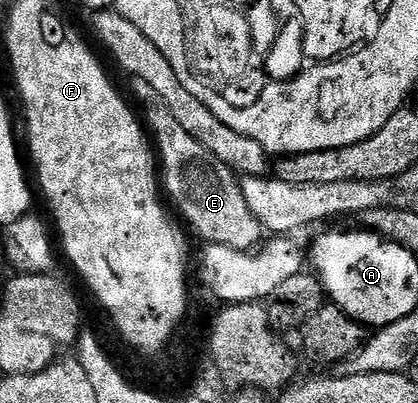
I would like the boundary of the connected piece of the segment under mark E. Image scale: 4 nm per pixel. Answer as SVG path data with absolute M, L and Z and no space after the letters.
M135 81L133 87L136 99L147 112L146 124L149 129L151 124L153 145L161 166L162 188L166 196L167 193L171 196L180 215L191 224L191 229L197 236L204 237L204 242L224 244L225 247L244 251L254 250L264 240L265 231L250 210L251 201L239 186L240 178L225 163L205 151L205 147L201 147L201 143L197 143L197 139L193 139L193 135L189 135L189 131L185 131L185 127L181 127L177 119L173 119L173 115L165 107L165 103L161 103L157 91L153 91L149 83Z

